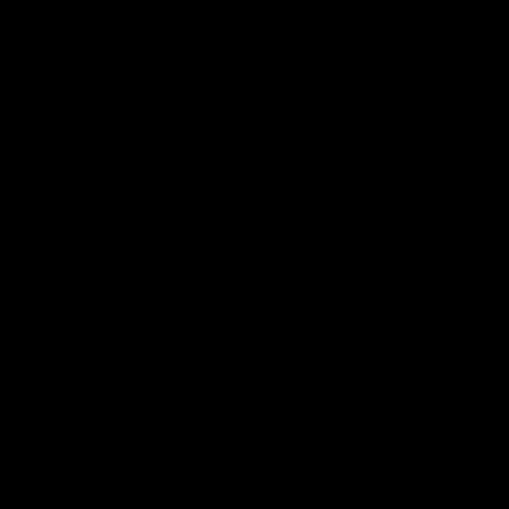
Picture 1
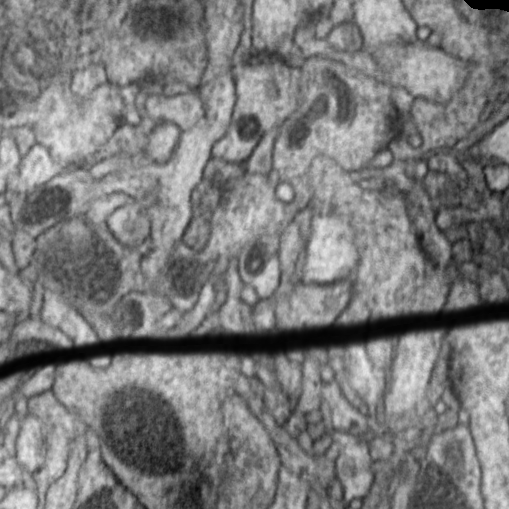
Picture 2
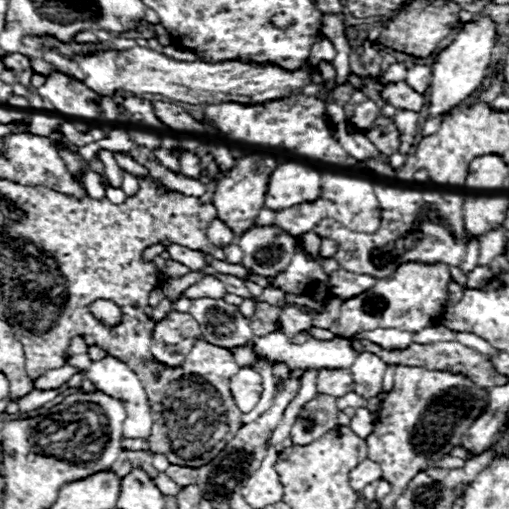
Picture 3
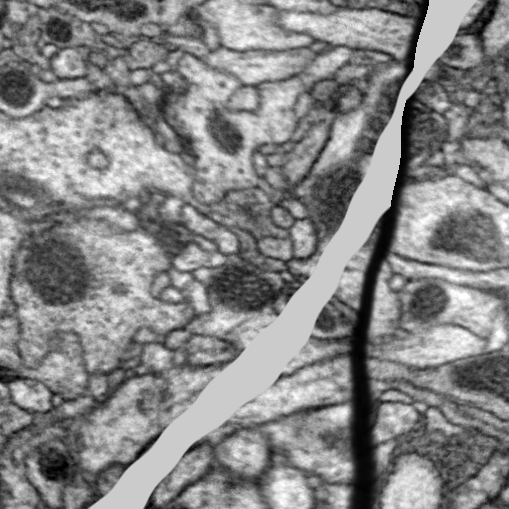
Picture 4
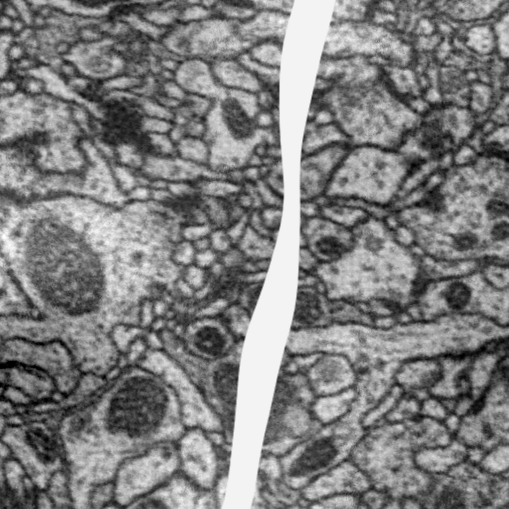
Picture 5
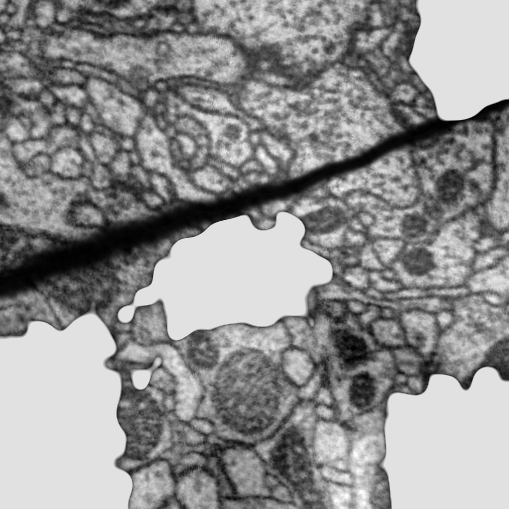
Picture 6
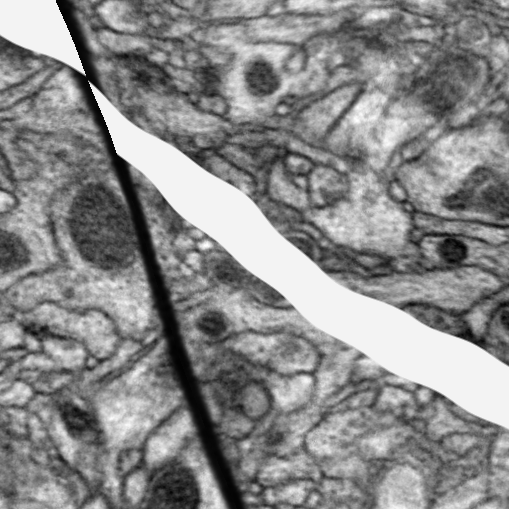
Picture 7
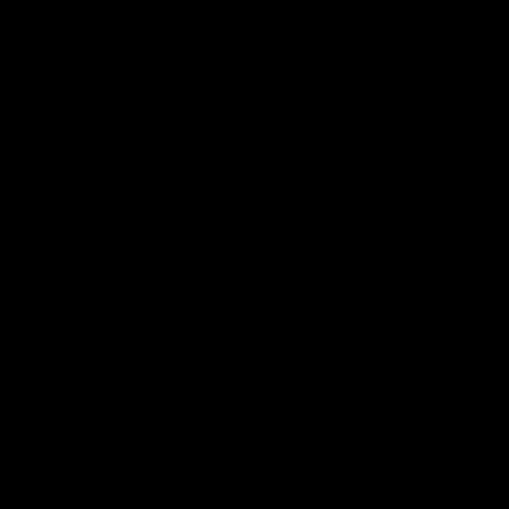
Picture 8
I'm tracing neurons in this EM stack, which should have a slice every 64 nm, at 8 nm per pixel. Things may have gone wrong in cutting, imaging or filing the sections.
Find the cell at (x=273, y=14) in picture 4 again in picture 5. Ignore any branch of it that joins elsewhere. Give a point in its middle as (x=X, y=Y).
(x=364, y=105)

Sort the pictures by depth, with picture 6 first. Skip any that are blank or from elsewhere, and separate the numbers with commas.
6, 3, 2, 5, 7, 4

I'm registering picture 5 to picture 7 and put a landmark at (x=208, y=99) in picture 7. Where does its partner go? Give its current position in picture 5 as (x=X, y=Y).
(x=189, y=142)

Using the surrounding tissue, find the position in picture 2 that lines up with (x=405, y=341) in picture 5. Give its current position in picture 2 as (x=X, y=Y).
(x=186, y=164)

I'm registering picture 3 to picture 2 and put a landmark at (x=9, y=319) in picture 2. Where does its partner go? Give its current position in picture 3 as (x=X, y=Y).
(x=117, y=467)

